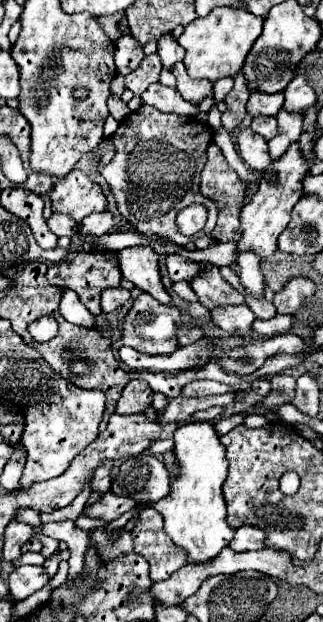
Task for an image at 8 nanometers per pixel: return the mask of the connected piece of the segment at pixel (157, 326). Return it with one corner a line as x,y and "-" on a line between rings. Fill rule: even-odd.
142,293
140,297
134,299
134,307
128,311
126,319
124,319
124,329
122,329
122,339
116,341
112,347
118,349
122,345
134,347
140,353
148,353
148,355
164,355
164,353
172,353
178,349
176,343
176,331
180,327
182,319
180,319
180,311
178,307
172,305
162,305
158,303
152,295

